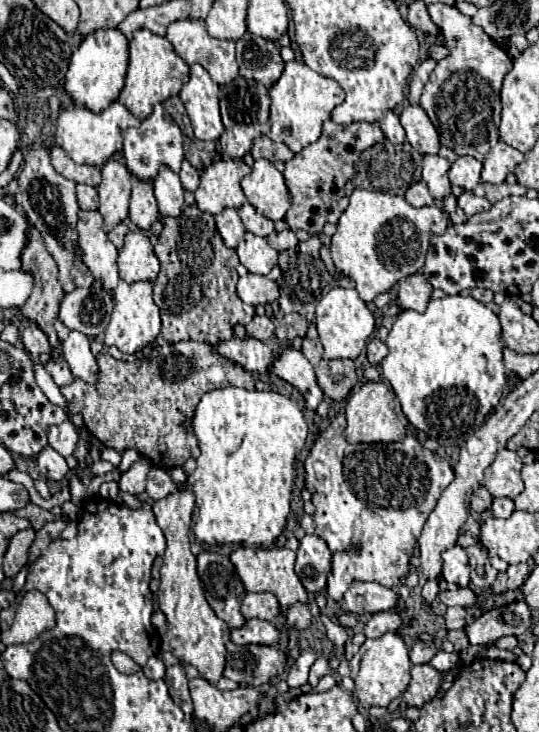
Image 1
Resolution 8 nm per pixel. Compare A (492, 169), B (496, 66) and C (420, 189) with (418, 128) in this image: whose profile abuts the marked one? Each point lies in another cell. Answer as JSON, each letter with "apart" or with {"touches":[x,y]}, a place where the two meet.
{"A":"apart","B":{"touches":[432,122]},"C":"apart"}

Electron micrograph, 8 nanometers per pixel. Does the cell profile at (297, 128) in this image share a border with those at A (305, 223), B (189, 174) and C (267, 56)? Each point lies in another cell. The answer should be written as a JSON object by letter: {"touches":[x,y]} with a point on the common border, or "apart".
{"A":{"touches":[313,141]},"B":"apart","C":{"touches":[279,77]}}

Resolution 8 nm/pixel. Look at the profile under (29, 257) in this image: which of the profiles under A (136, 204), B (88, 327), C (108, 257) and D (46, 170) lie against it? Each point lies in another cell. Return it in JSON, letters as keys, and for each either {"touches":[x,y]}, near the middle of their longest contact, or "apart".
{"A":"apart","B":{"touches":[59,305]},"C":"apart","D":{"touches":[52,256]}}

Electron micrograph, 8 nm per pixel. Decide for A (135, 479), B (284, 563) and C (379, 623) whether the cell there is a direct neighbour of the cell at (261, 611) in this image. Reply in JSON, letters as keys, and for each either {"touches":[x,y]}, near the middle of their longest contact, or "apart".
{"A":"apart","B":{"touches":[272,593]},"C":"apart"}

